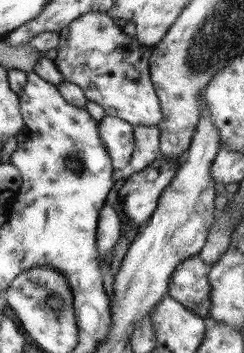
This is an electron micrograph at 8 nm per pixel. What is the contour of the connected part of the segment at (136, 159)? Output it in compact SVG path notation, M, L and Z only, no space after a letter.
M132 126L134 147L128 162L128 171L139 172L149 166L155 158L160 158L159 131L156 126Z

